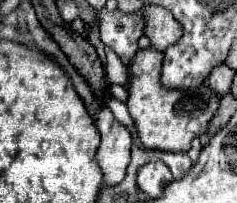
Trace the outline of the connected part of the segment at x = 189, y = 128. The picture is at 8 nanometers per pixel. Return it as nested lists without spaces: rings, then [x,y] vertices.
[[[144,48],[136,54],[130,66],[130,98],[126,102],[130,116],[136,122],[138,138],[154,150],[164,152],[188,152],[194,136],[200,136],[208,130],[208,122],[220,106],[220,96],[202,84],[198,88],[166,88],[162,84],[162,60],[164,52],[156,48]]]

